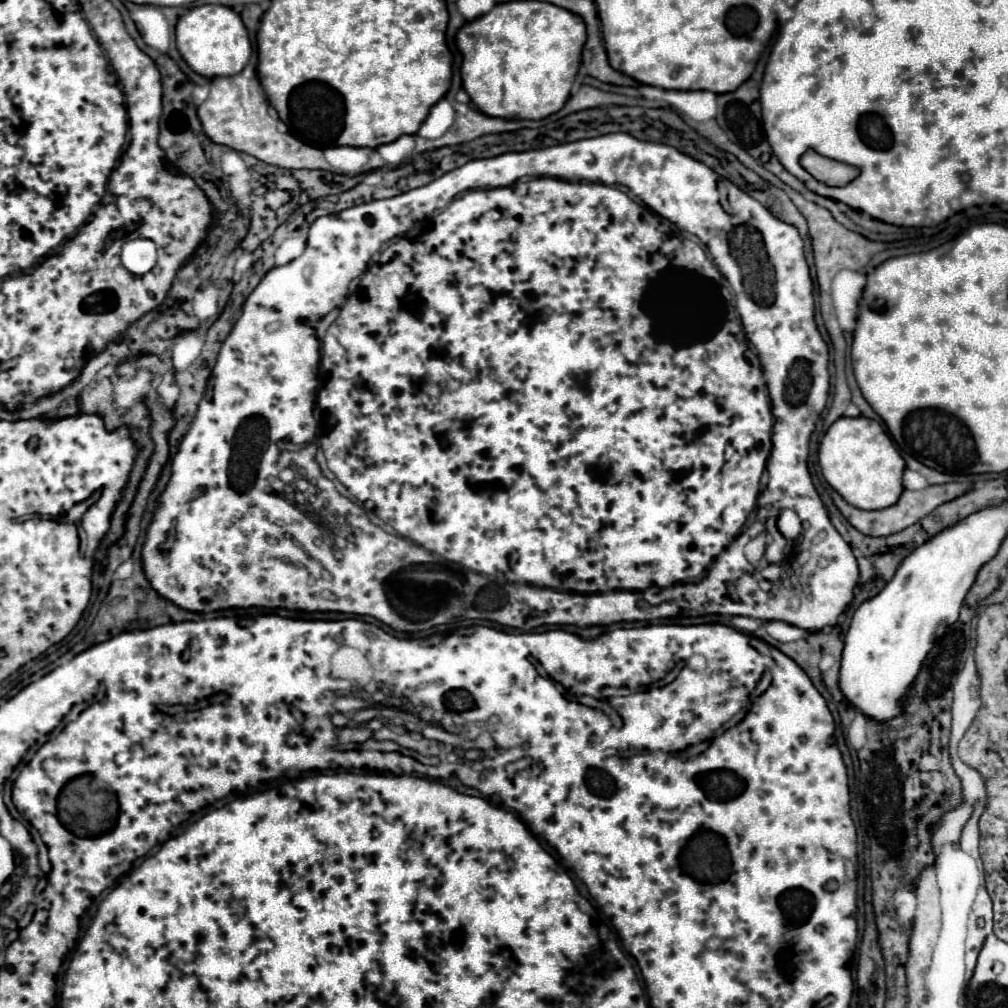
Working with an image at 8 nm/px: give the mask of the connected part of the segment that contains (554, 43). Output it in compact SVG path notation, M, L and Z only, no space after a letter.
M542 1L498 3L488 15L468 21L456 33L456 47L462 53L462 87L484 115L500 119L544 119L564 107L578 73L584 43L586 25L580 17L562 7Z

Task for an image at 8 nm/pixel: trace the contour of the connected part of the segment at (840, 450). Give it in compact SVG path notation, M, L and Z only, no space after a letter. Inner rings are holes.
M840 417L834 421L820 441L818 459L824 479L858 509L886 509L894 505L904 487L904 459L882 425L868 417Z

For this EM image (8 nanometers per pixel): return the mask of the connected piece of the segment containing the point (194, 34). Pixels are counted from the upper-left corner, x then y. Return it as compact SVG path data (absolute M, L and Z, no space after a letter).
M200 5L182 15L176 25L176 47L192 71L208 79L240 73L252 51L248 31L240 15L226 5Z

